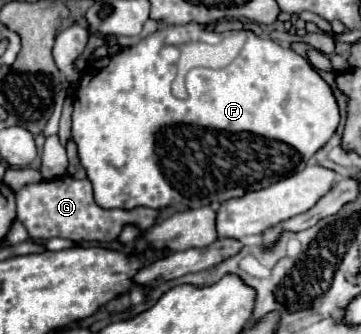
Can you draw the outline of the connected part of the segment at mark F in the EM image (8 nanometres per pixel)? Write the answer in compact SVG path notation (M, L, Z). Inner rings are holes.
M189 22L185 26L173 26L173 24L163 26L157 32L143 38L139 44L123 48L121 52L117 52L113 56L91 60L87 64L87 68L85 68L81 80L79 80L75 100L73 100L73 106L75 106L75 110L73 110L73 140L75 140L75 144L79 144L81 164L87 170L87 176L93 184L95 202L101 208L127 208L129 210L129 208L135 208L135 206L147 206L147 208L175 206L179 210L187 210L187 208L201 208L201 206L217 206L217 204L225 202L225 198L237 198L237 196L245 194L245 190L261 190L265 186L271 186L273 182L279 182L281 178L287 178L289 174L295 174L297 170L303 170L305 162L333 136L333 132L339 124L339 108L337 108L337 102L331 94L331 88L313 70L309 60L299 56L291 48L279 46L277 42L273 42L269 38L261 38L261 36L249 32L249 30L243 30L243 32L245 32L245 44L243 44L239 56L235 58L235 62L231 62L229 66L219 68L219 70L213 70L213 68L193 68L193 70L189 70L189 74L185 76L185 88L189 88L189 96L185 100L179 100L171 94L173 58L177 58L177 50L181 48L181 44L195 42L195 40L217 44L225 36L225 34L209 32L203 24Z

